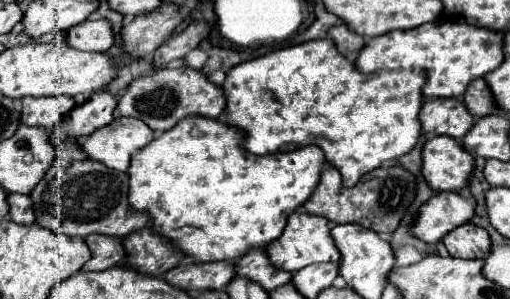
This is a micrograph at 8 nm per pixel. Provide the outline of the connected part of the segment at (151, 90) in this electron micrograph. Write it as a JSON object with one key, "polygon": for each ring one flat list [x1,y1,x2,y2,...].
{"polygon":[[159,68,147,76,135,78,129,84,129,92,119,98,121,116,133,116,143,120,155,132,171,130,179,120,191,114,219,118,227,106,227,98,221,86,213,84,203,70,195,68]]}

